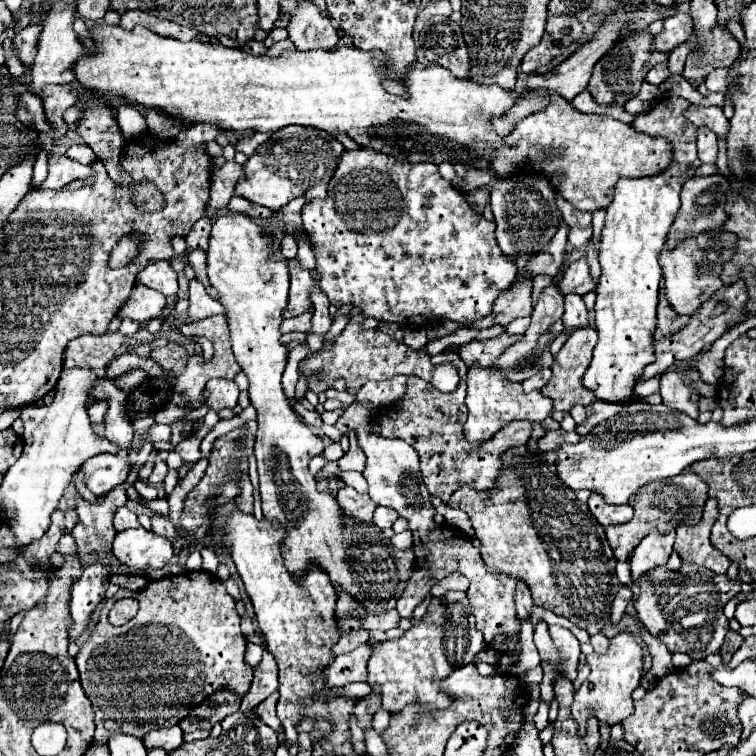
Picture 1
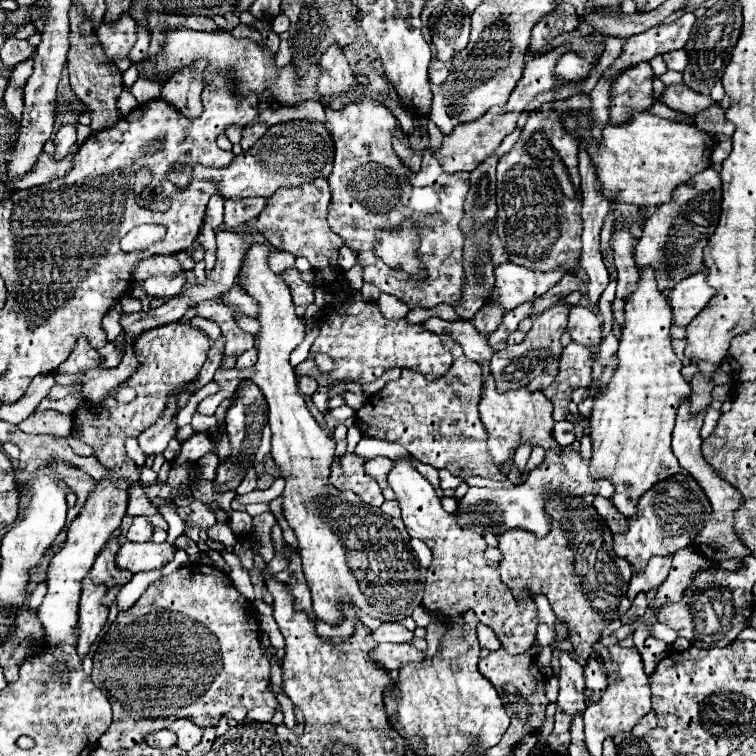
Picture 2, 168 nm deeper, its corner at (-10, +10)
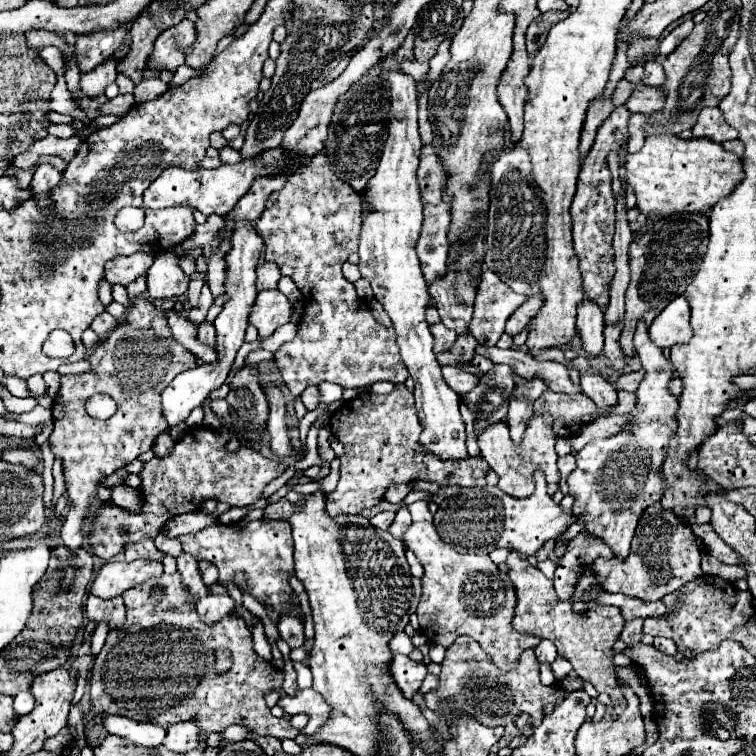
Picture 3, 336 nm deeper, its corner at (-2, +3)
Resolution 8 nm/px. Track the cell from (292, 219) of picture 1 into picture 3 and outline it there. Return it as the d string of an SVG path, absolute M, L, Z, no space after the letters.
M316 154L308 166L300 168L300 172L292 174L286 180L284 188L272 192L262 218L256 222L258 236L264 240L266 248L264 258L268 262L276 262L282 270L282 276L290 276L304 296L304 314L298 324L298 334L292 342L284 344L274 356L282 380L294 396L300 396L306 386L320 384L324 380L336 382L342 388L368 388L380 380L398 384L408 378L408 368L400 358L396 330L380 326L368 308L360 308L362 302L354 290L354 284L350 284L342 276L342 264L352 252L358 252L360 226L360 196L334 174L332 164L324 154Z

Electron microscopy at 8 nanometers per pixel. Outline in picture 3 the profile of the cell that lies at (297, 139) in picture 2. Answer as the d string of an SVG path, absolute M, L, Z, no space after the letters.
M278 146L278 148L270 148L270 150L260 152L258 156L250 158L250 160L242 160L238 164L222 164L220 168L214 168L214 170L204 170L204 168L184 170L184 168L172 166L172 168L166 168L148 186L148 190L144 190L144 208L168 208L168 206L182 204L182 206L196 208L206 216L210 216L210 214L226 216L226 212L230 212L236 206L236 202L250 190L250 186L256 178L272 176L282 170L296 172L302 166L306 166L306 160L308 158L302 158L302 162L298 162L292 152Z

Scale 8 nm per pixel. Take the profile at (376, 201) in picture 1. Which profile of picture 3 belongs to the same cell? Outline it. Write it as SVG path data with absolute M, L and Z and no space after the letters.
M442 200L436 206L424 204L424 226L420 240L416 244L416 252L428 286L434 280L442 280L446 276L446 262L450 250L450 240L448 240L450 210L452 204L448 200Z

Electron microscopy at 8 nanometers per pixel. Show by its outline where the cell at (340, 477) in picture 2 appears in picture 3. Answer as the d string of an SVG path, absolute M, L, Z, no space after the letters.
M396 384L394 392L390 392L386 396L364 392L358 398L344 402L340 406L340 412L336 410L332 414L330 428L332 428L334 438L338 438L346 446L346 454L340 458L342 460L340 482L338 482L336 490L328 494L326 510L330 516L338 516L340 512L360 514L362 510L378 506L382 502L384 492L390 482L430 480L430 482L438 482L438 484L456 484L456 486L494 486L494 484L498 484L498 476L490 470L490 466L486 464L486 460L482 456L468 456L462 460L440 460L436 454L422 450L422 444L418 442L422 428L420 428L420 422L416 416L414 394L404 384Z

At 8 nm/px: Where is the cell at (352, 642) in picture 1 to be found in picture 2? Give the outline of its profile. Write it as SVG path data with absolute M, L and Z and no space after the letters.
M382 623L374 633L372 637L382 643L382 641L390 641L390 643L410 643L414 633L408 631L404 625L400 623Z

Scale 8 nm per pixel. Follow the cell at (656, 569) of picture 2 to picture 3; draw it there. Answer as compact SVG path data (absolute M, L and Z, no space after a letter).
M602 594L602 604L614 604L622 610L622 616L626 620L634 620L634 618L650 618L650 616L658 616L666 612L666 606L662 600L656 602L646 602L640 598L632 598L626 594Z

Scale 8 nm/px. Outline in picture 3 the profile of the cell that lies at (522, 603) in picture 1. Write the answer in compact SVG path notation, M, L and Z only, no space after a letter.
M540 640L540 644L534 648L534 652L536 652L538 662L548 662L548 664L552 664L554 658L558 656L556 646L550 640Z

